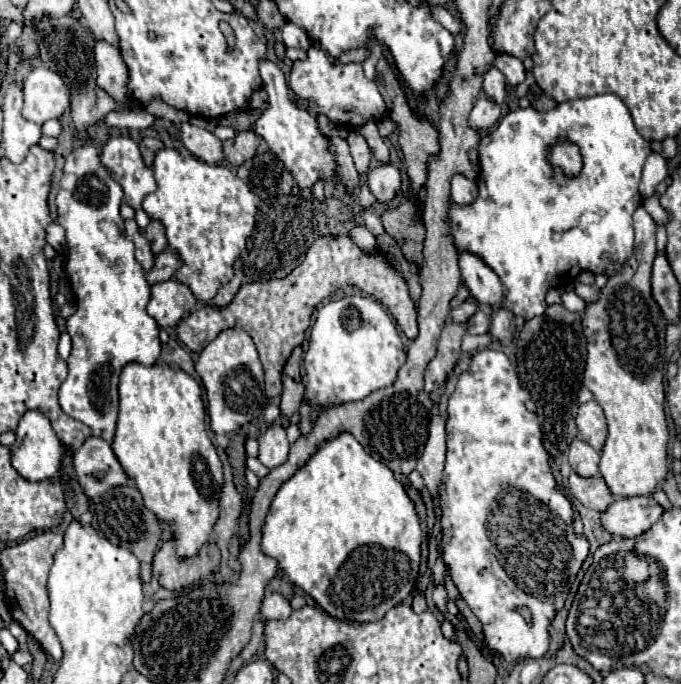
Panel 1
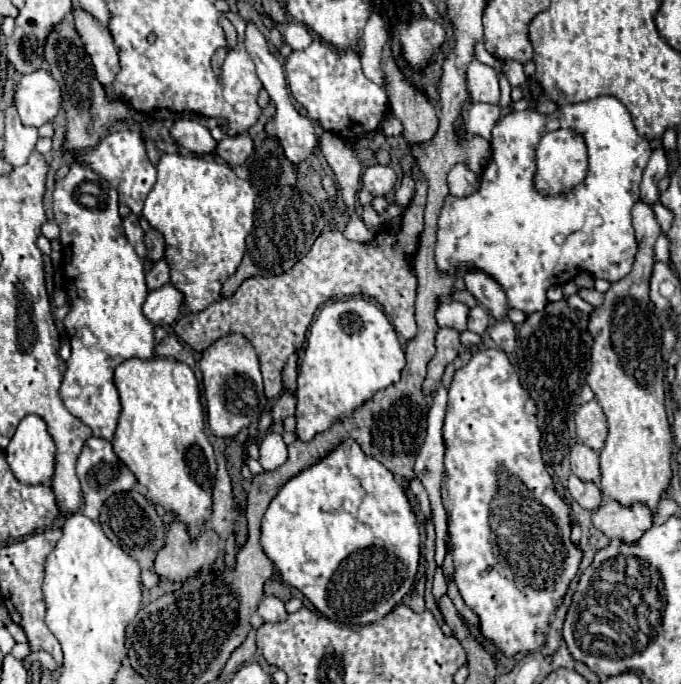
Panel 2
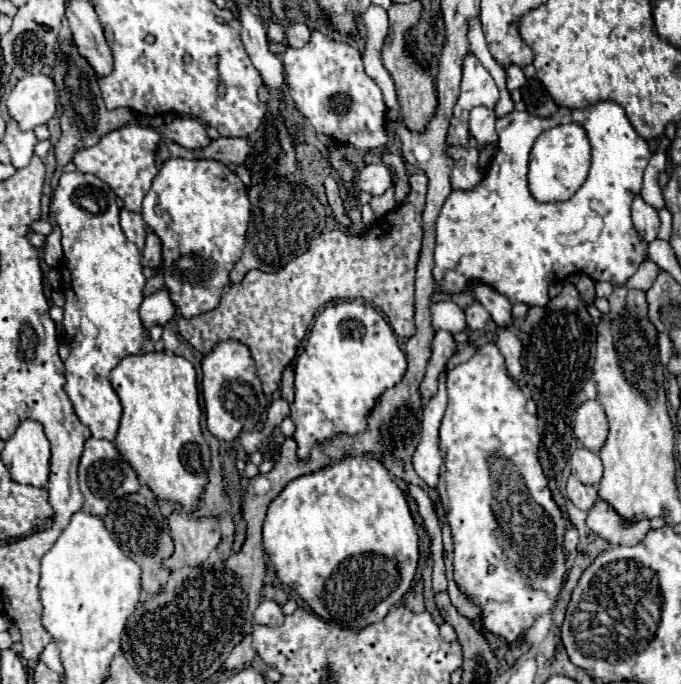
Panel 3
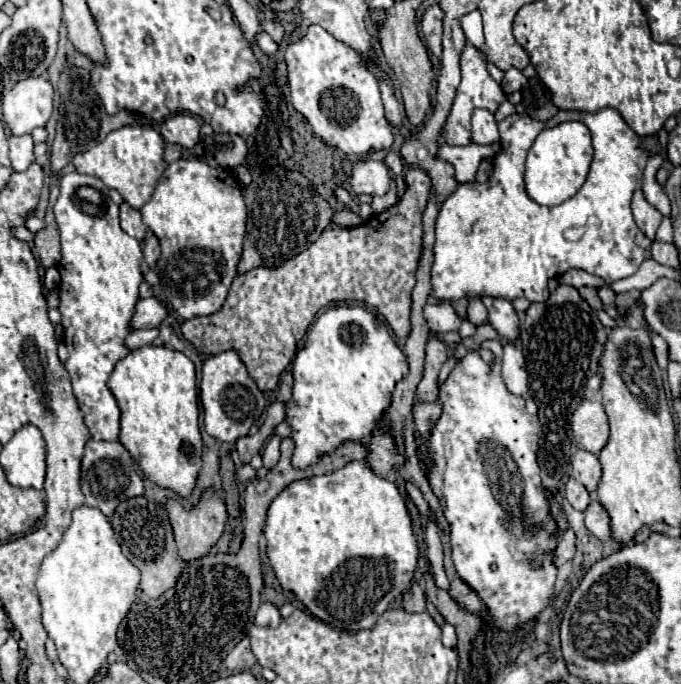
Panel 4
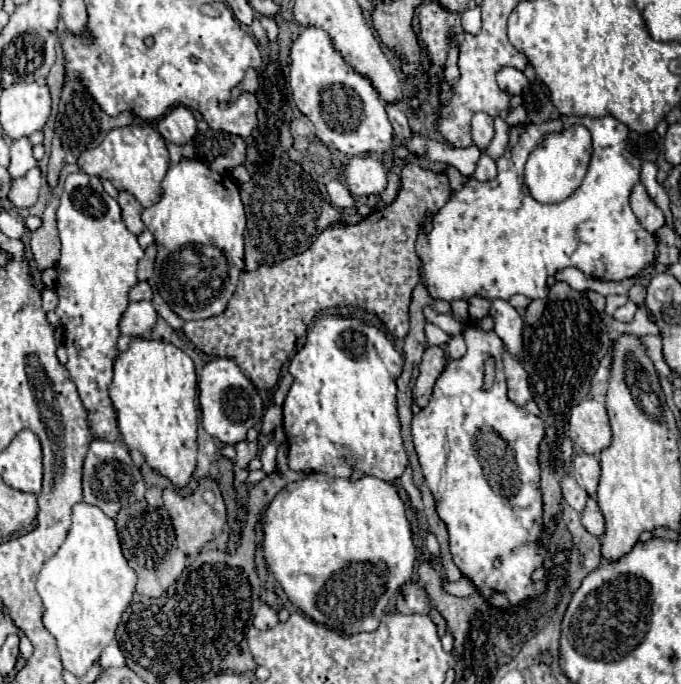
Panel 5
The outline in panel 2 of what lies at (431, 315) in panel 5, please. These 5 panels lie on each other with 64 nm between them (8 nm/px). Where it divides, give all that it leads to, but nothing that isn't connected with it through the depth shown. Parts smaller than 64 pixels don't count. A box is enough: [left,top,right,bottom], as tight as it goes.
[436,302,470,332]

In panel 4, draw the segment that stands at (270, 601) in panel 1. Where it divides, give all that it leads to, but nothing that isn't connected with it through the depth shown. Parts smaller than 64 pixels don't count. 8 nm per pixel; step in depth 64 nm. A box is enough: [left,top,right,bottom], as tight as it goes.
[254,602,280,628]

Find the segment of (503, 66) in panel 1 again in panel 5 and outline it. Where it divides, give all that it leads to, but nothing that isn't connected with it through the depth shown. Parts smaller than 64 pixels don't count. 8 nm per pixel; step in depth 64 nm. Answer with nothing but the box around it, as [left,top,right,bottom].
[496,68,528,96]

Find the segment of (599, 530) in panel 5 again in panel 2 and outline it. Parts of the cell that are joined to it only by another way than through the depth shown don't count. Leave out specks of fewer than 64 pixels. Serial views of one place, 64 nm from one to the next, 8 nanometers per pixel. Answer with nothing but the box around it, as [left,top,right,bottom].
[592,498,654,544]

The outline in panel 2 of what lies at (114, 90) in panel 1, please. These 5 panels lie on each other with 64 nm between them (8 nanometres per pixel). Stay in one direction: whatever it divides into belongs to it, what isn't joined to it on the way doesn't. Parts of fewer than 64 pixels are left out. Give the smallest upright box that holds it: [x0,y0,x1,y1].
[74,8,120,84]

